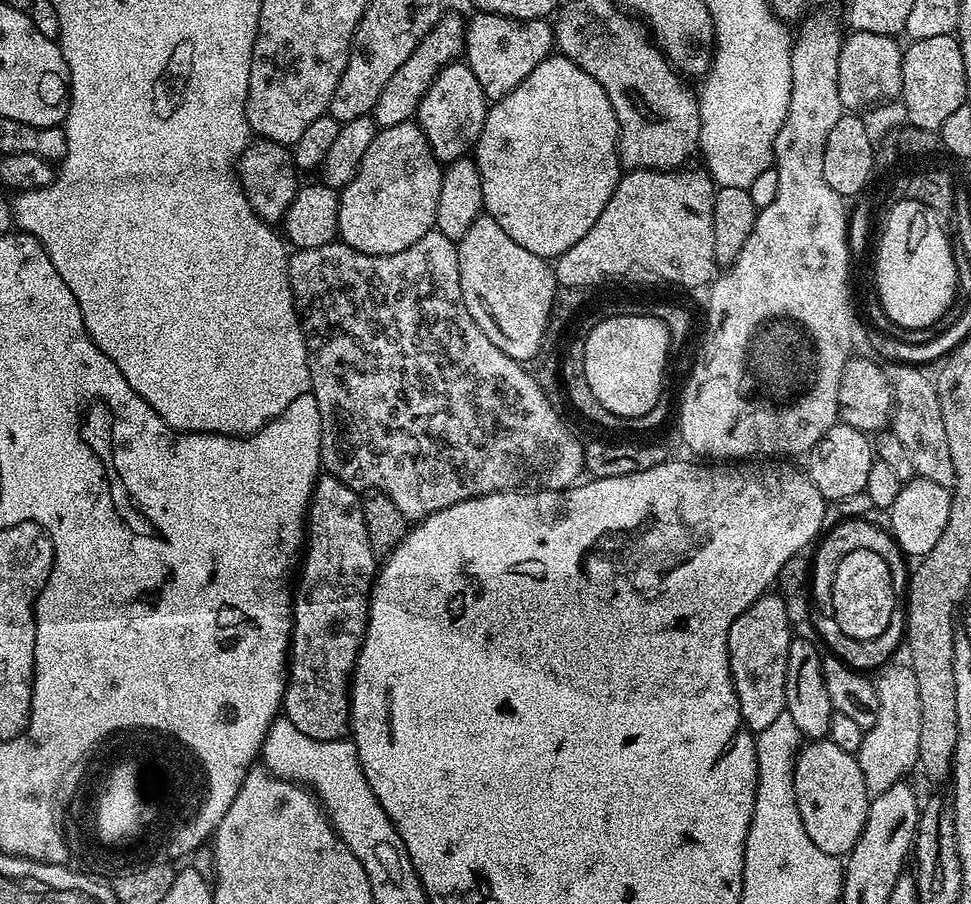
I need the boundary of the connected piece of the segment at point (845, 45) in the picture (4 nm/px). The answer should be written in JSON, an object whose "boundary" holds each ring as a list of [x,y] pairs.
{"boundary":[[[851,31],[841,41],[838,60],[838,94],[847,111],[862,112],[893,97],[901,88],[903,49],[895,37]]]}

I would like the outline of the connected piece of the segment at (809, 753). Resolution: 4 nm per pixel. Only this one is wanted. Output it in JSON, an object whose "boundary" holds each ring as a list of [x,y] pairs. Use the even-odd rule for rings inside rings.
{"boundary":[[[827,738],[805,743],[796,757],[792,785],[798,802],[798,814],[802,818],[802,826],[806,826],[806,834],[810,834],[810,842],[814,842],[814,846],[826,854],[837,858],[847,857],[862,834],[870,803],[870,793],[856,757],[846,754],[846,750],[838,750],[838,746]]]}

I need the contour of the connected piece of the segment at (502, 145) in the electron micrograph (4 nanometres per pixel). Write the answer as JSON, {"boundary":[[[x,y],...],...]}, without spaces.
{"boundary":[[[549,55],[548,59],[543,60],[513,92],[495,101],[488,109],[488,117],[484,119],[484,129],[474,145],[474,159],[482,178],[484,212],[492,216],[494,222],[498,222],[498,226],[502,226],[502,230],[506,230],[506,234],[510,234],[510,238],[518,242],[518,246],[530,250],[530,254],[538,254],[545,258],[561,256],[563,252],[570,250],[570,246],[574,246],[574,242],[578,242],[578,238],[582,238],[582,234],[586,234],[586,230],[590,230],[590,226],[594,226],[594,222],[598,222],[598,214],[606,210],[606,202],[610,202],[610,194],[614,194],[616,184],[622,175],[618,151],[619,135],[620,127],[610,106],[610,98],[606,90],[602,90],[597,80],[590,78],[590,74],[583,72],[577,64],[570,62],[565,56]]]}

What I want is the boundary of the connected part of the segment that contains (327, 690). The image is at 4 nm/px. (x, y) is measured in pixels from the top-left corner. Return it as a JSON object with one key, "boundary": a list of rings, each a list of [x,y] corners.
{"boundary":[[[327,474],[321,475],[316,482],[316,489],[312,492],[312,503],[308,506],[308,519],[306,521],[306,547],[302,552],[302,563],[299,565],[300,581],[295,581],[294,595],[292,598],[292,643],[290,645],[290,659],[288,661],[288,671],[286,673],[286,683],[284,686],[284,702],[282,705],[283,715],[302,734],[310,738],[319,740],[338,740],[349,731],[350,728],[350,681],[352,671],[356,665],[356,659],[360,653],[360,647],[366,634],[368,625],[368,601],[372,594],[372,586],[378,571],[378,557],[370,546],[370,538],[366,534],[366,522],[364,521],[364,505],[361,497],[350,486],[346,486],[338,478]]]}

